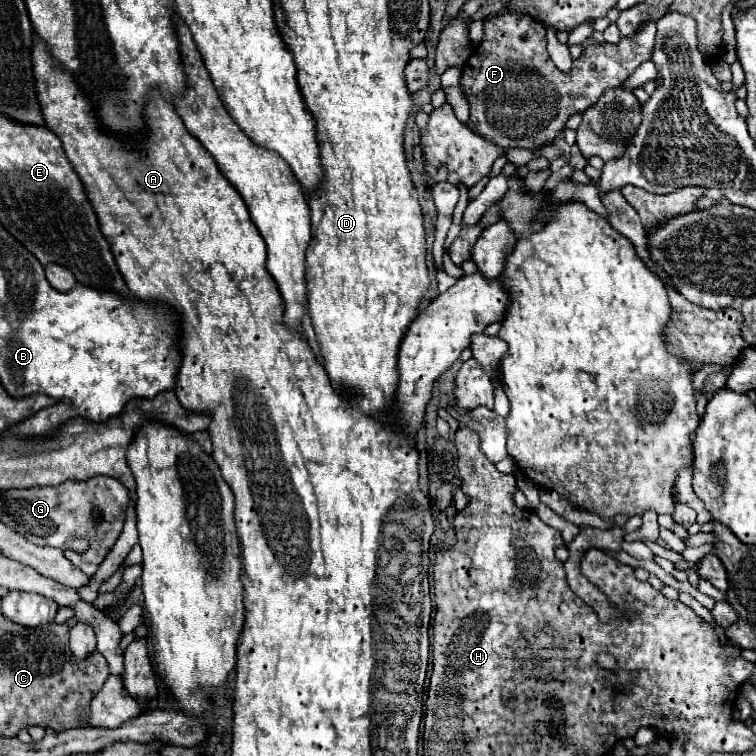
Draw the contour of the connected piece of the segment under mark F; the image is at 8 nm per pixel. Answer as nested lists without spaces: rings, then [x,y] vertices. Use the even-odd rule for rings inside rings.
[[[504,14],[504,16],[492,16],[484,20],[484,38],[476,46],[474,54],[468,58],[468,62],[462,68],[460,88],[470,104],[470,120],[466,126],[476,132],[478,136],[494,142],[502,150],[508,148],[524,148],[524,150],[540,150],[546,144],[552,144],[560,132],[566,126],[566,120],[576,114],[590,108],[604,90],[622,86],[624,80],[652,56],[654,50],[654,36],[656,36],[656,24],[646,22],[638,34],[630,38],[622,38],[618,44],[598,44],[598,46],[586,46],[578,60],[574,60],[570,72],[560,72],[554,62],[550,60],[546,52],[546,28],[524,14]]]

